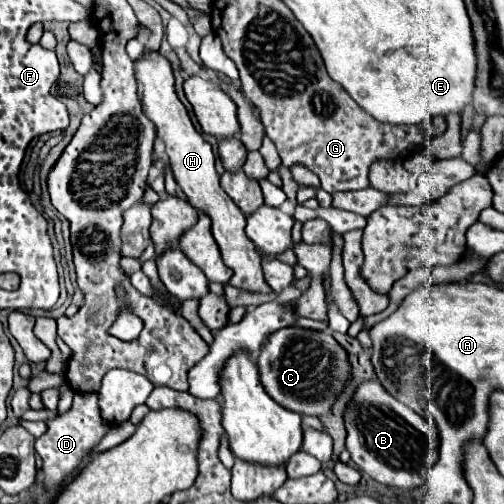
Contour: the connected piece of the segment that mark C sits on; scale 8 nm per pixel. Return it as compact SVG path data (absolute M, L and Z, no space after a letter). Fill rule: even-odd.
M297 324L273 332L257 358L259 378L267 394L287 410L301 416L327 416L353 378L347 350L333 338L331 332L307 330Z

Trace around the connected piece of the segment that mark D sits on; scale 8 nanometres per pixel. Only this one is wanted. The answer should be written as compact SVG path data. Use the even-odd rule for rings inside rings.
M75 394L73 406L67 412L59 412L51 420L47 420L47 432L37 438L35 450L39 452L43 466L43 484L47 490L55 490L57 486L63 484L67 476L77 470L77 466L87 458L93 448L103 440L103 436L109 432L107 424L103 424L103 416L99 416L99 396L97 394Z

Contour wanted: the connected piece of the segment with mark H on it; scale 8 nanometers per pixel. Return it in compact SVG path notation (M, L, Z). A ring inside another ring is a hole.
M145 50L135 60L135 78L139 86L137 92L139 92L139 102L143 106L143 112L155 124L157 138L165 142L169 168L179 188L185 192L189 204L197 208L199 212L205 212L213 222L213 236L219 244L223 262L235 272L229 284L247 292L269 294L271 286L265 282L265 276L261 270L261 254L257 252L255 244L247 240L247 234L245 234L245 216L219 186L219 174L215 170L215 156L213 156L211 144L195 130L195 126L191 124L187 116L185 106L177 98L171 62L159 50Z

